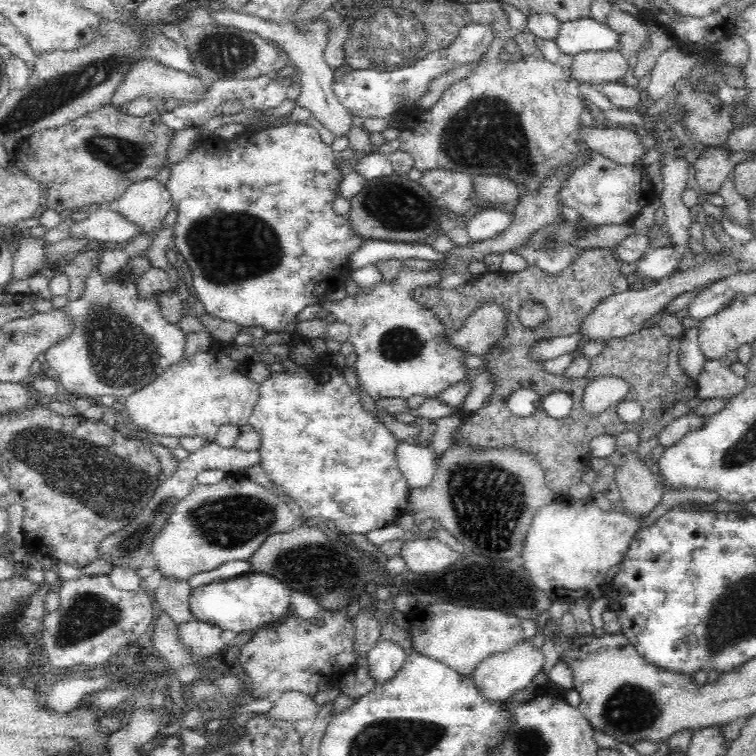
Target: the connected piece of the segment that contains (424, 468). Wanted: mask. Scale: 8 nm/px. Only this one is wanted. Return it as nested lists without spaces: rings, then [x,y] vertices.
[[[398,441],[395,459],[410,488],[426,486],[434,476],[438,459],[430,448]]]

